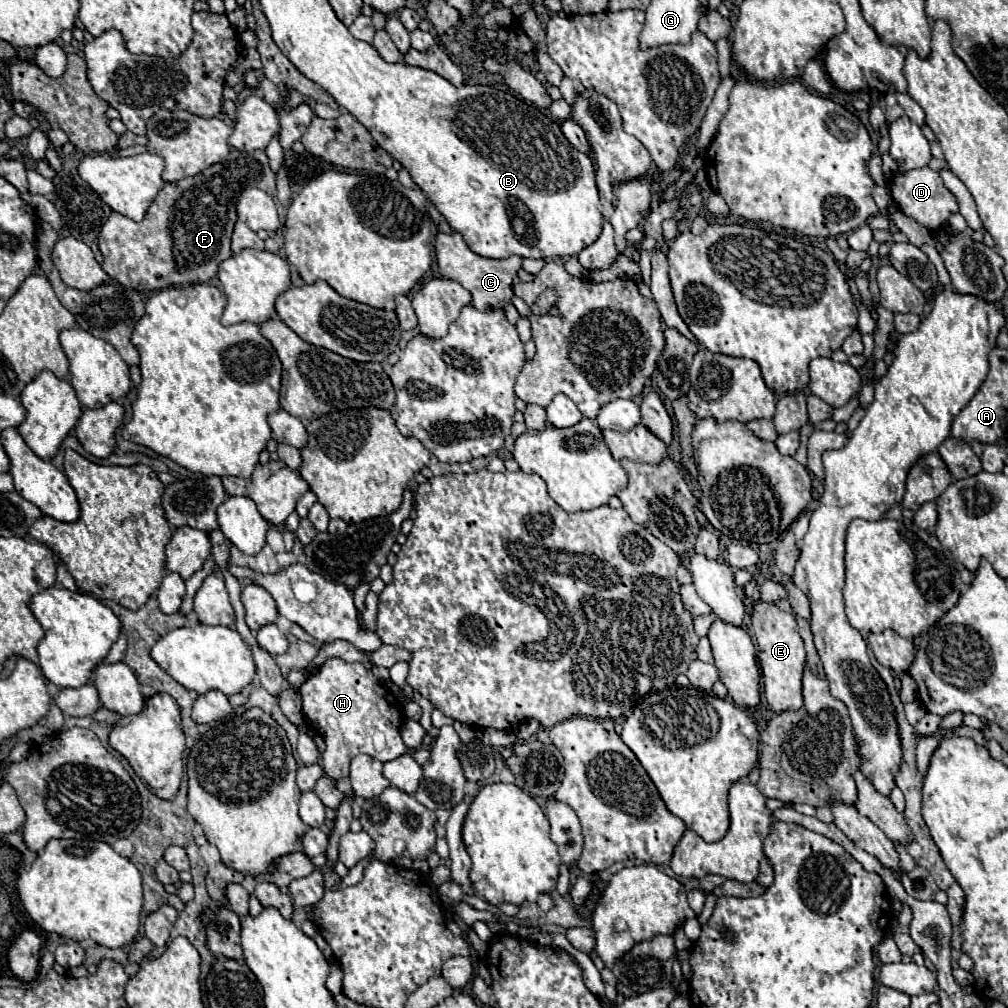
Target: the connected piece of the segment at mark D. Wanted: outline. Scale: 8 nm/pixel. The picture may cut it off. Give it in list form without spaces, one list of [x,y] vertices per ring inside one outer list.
[[[922,167],[922,169],[908,171],[908,173],[900,173],[900,175],[896,175],[896,177],[890,181],[888,187],[890,187],[892,199],[894,199],[894,203],[898,205],[898,209],[900,209],[906,217],[918,221],[922,227],[926,227],[926,229],[930,229],[930,231],[936,231],[936,229],[940,229],[942,225],[946,225],[948,217],[958,211],[958,205],[956,205],[954,195],[944,187],[942,177],[940,177],[936,171],[932,171],[930,167]]]

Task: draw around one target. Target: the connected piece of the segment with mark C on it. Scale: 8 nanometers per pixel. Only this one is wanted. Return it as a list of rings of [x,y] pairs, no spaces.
[[[438,233],[436,235],[436,259],[438,259],[438,273],[442,279],[458,281],[464,289],[472,295],[472,307],[478,311],[488,309],[502,309],[512,303],[514,297],[514,277],[522,265],[520,257],[508,257],[508,259],[486,259],[476,255],[468,249],[460,233]]]

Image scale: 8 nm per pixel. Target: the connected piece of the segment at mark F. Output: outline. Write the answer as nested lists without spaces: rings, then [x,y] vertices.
[[[232,149],[226,161],[194,177],[164,183],[140,223],[112,213],[98,237],[98,247],[104,255],[102,269],[110,279],[136,291],[210,283],[218,265],[232,255],[230,235],[236,223],[236,199],[250,183],[268,191],[268,195],[276,195],[276,173],[270,169],[266,151],[248,153]]]

